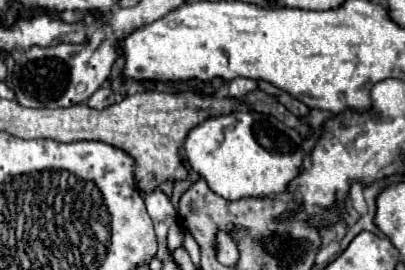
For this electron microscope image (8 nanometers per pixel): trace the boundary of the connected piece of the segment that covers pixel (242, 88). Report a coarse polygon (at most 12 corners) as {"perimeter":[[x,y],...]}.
{"perimeter":[[236,78],[228,84],[228,96],[244,98],[258,88],[250,78]]}

